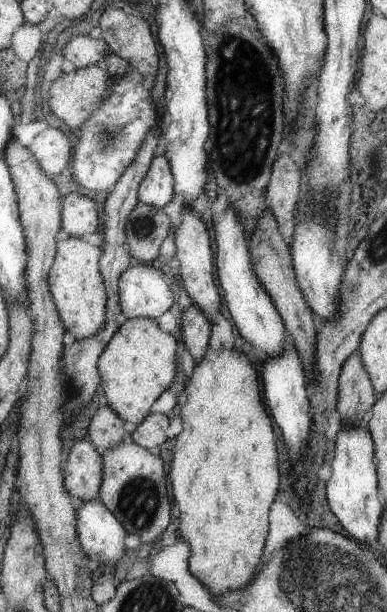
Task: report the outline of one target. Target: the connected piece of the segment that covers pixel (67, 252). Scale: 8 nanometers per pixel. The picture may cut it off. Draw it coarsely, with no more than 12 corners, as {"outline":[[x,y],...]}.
{"outline":[[64,236],[48,282],[76,340],[107,323],[99,247]]}

